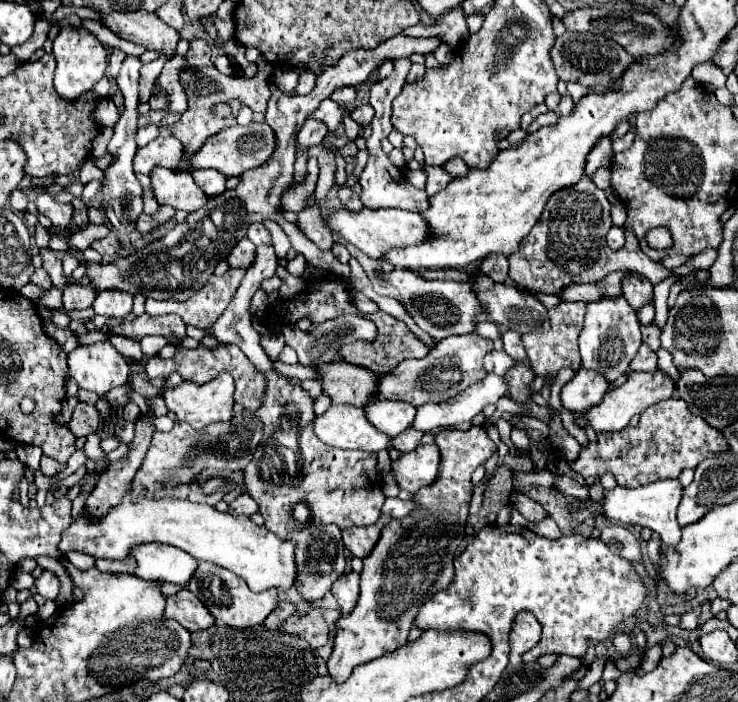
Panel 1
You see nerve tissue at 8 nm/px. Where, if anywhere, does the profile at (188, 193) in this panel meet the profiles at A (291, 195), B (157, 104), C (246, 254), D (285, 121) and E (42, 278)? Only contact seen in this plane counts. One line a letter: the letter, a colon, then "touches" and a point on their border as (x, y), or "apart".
A: apart
B: apart
C: apart
D: touches (200, 207)
E: apart

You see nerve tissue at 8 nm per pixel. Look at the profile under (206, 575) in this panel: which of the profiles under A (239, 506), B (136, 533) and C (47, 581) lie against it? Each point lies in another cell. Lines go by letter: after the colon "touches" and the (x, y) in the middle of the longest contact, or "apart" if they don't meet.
A: apart
B: touches (238, 576)
C: apart

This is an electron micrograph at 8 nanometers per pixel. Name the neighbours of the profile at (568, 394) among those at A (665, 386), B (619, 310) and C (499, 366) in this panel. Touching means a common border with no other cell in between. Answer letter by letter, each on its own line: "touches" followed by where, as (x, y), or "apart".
A: touches (599, 402)
B: touches (597, 372)
C: apart

